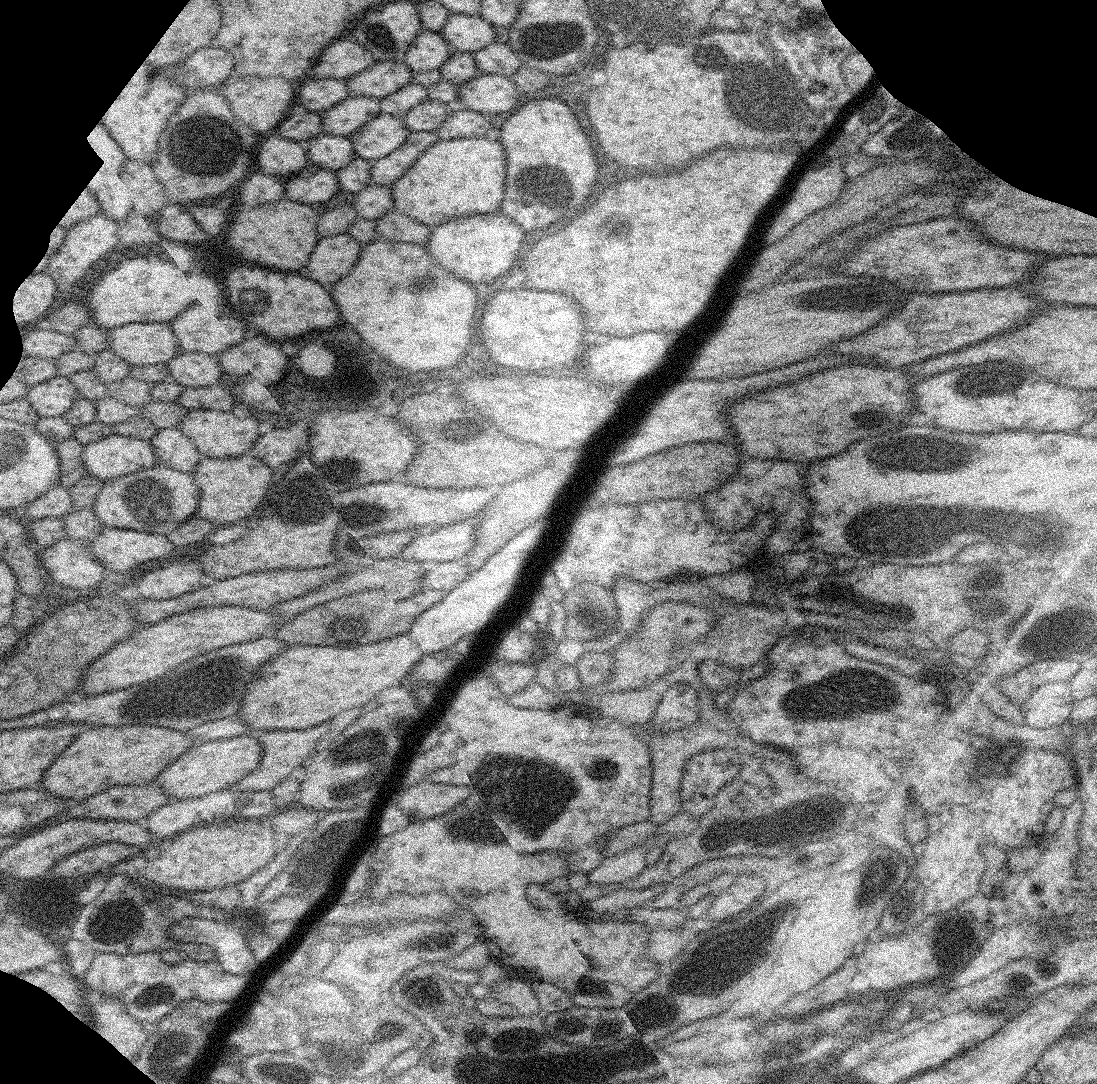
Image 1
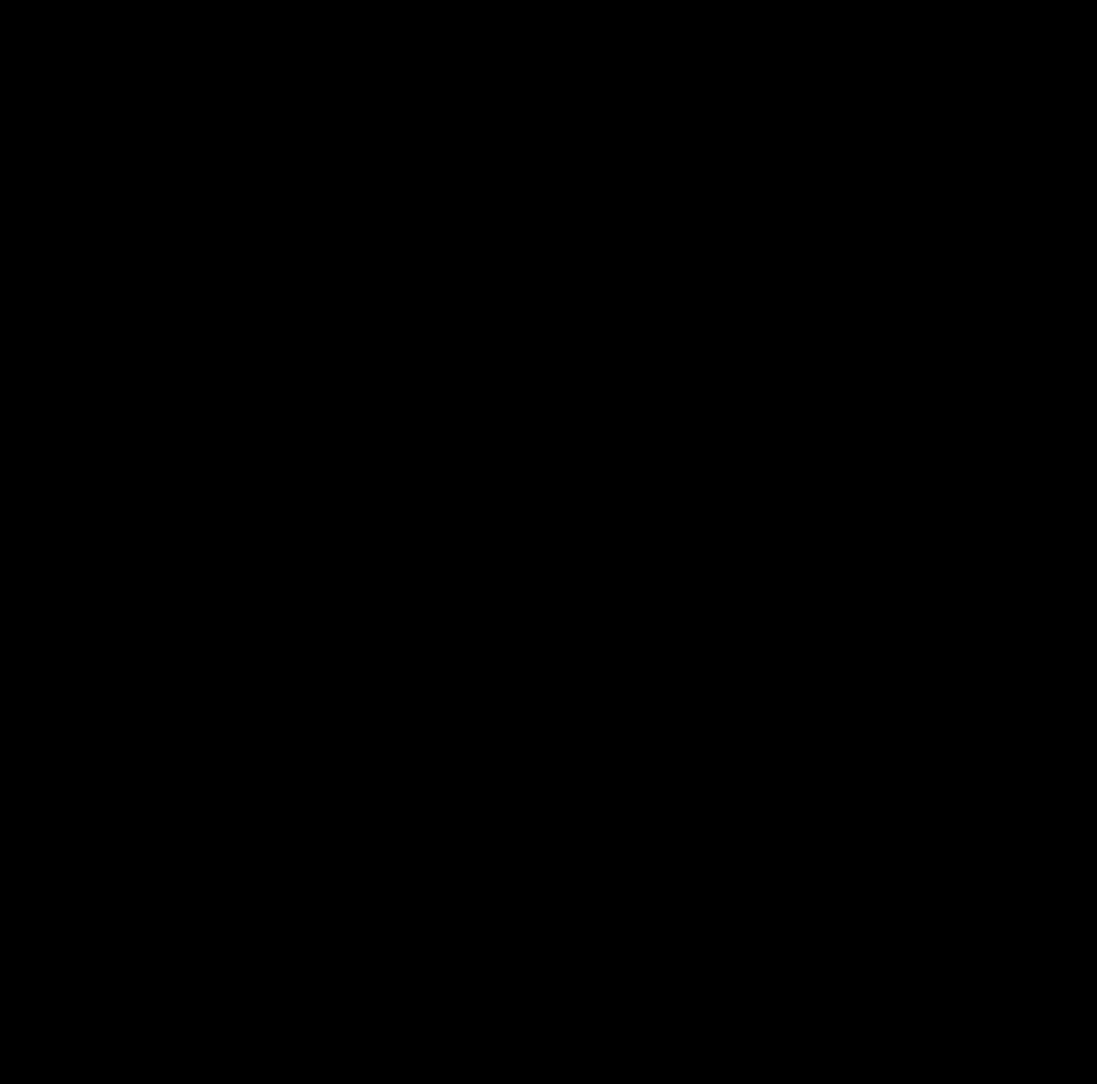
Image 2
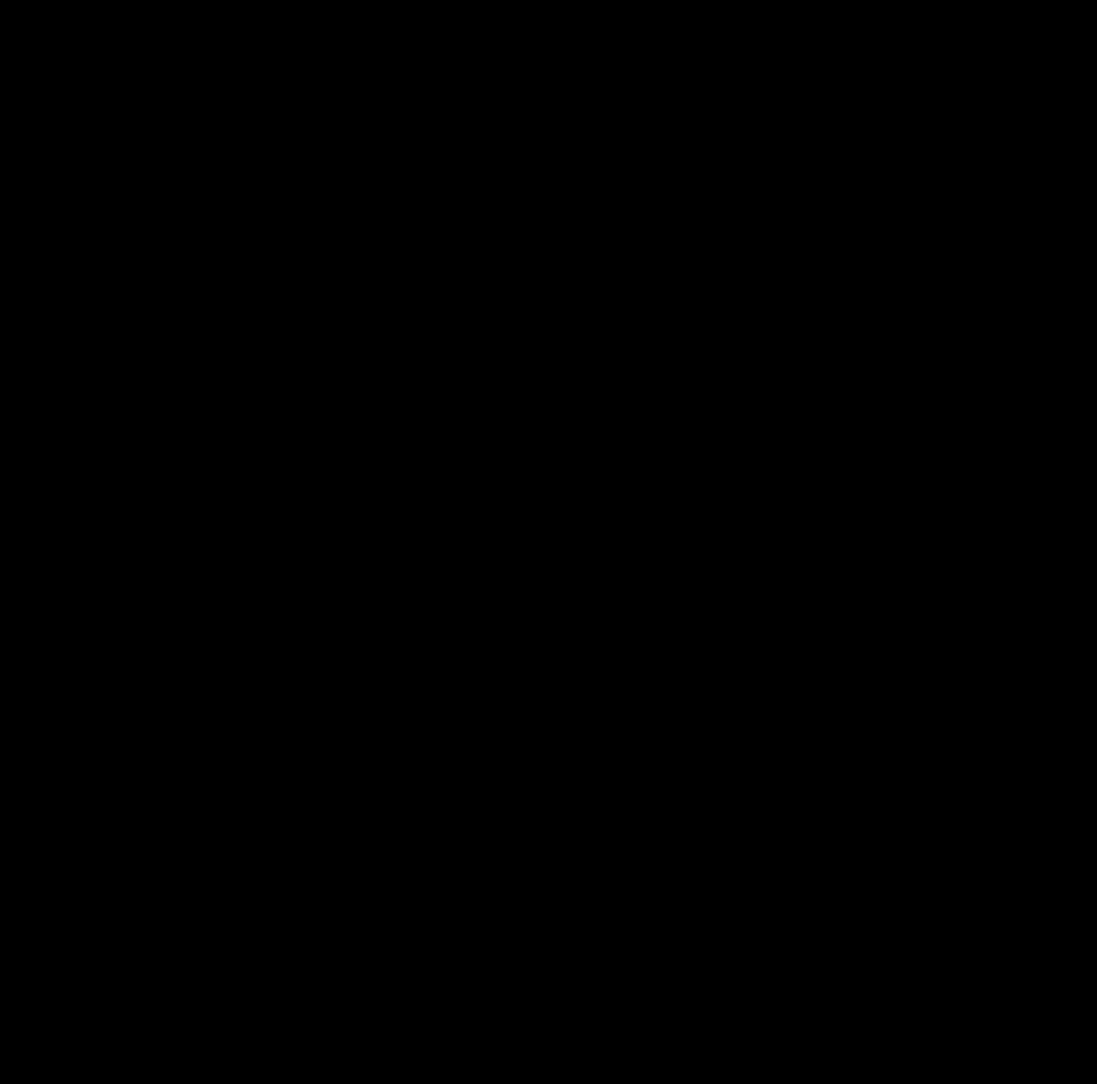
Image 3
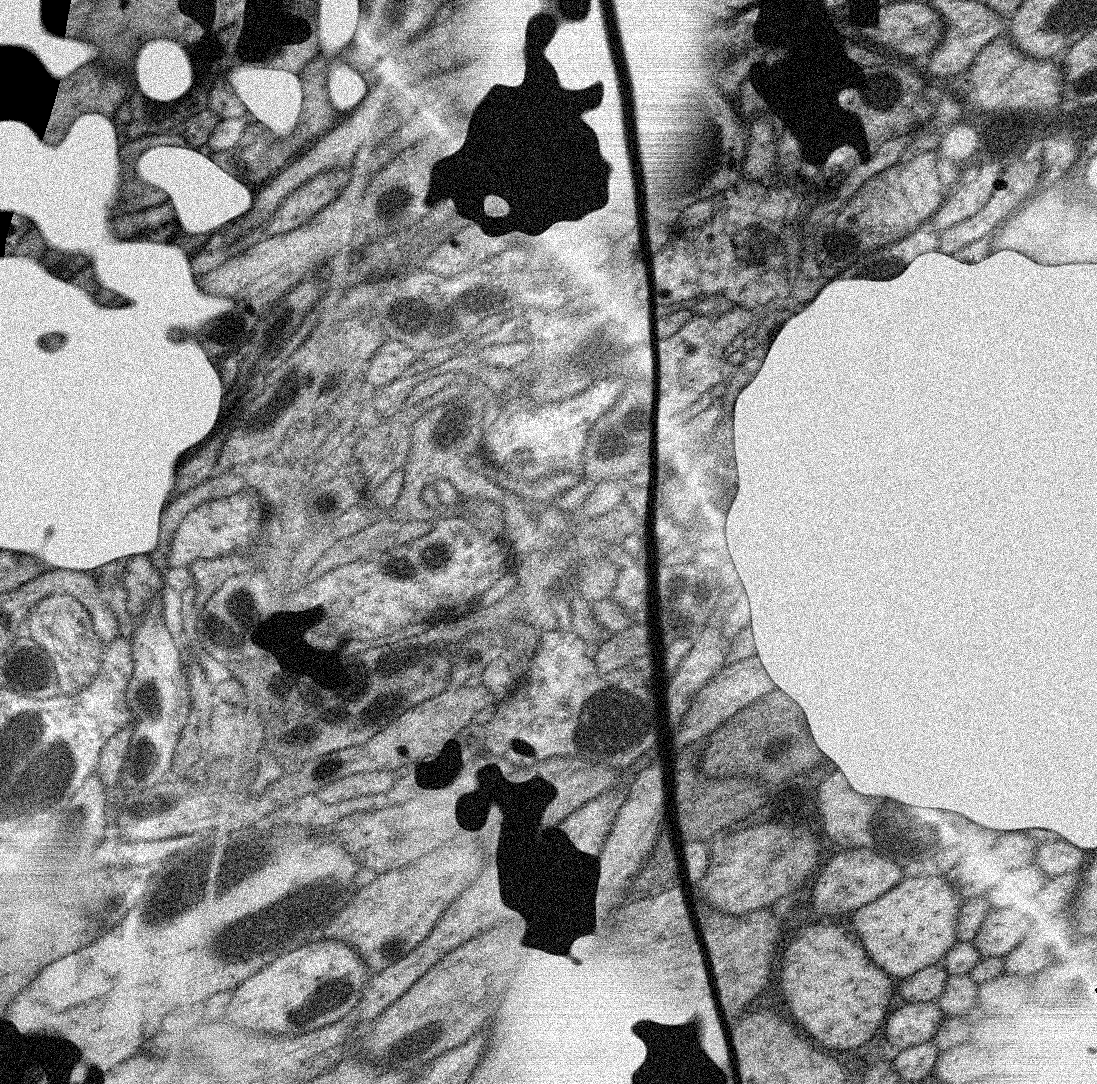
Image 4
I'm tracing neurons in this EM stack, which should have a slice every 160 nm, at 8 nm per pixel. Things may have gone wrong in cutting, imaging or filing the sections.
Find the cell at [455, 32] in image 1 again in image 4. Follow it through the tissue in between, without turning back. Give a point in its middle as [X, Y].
[958, 1066]

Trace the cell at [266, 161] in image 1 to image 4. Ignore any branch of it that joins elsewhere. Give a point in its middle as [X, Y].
[1056, 856]

